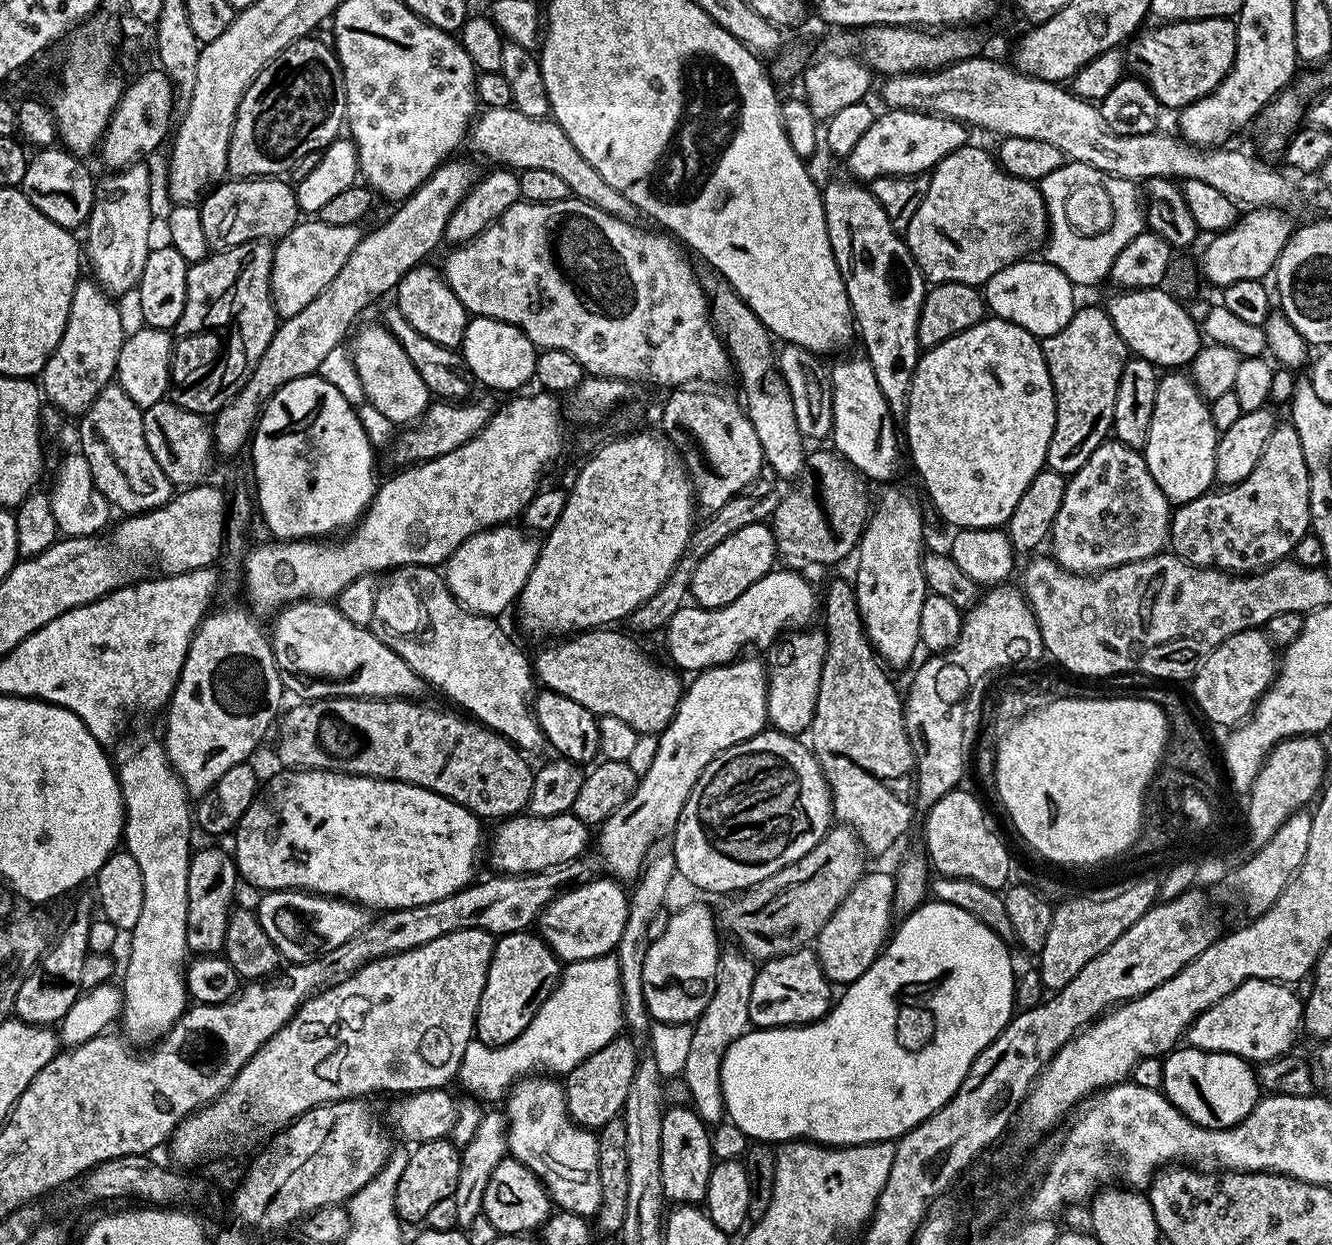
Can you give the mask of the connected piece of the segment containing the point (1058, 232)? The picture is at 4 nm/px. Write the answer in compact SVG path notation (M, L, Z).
M1067 162L1053 173L1046 174L1038 182L1040 192L1044 196L1044 204L1048 207L1050 235L1046 241L1046 259L1054 265L1074 286L1080 284L1096 284L1112 271L1112 263L1122 254L1126 242L1133 240L1139 232L1145 231L1146 212L1142 207L1142 196L1136 193L1137 185L1131 180L1123 180L1120 176L1106 174L1089 164Z

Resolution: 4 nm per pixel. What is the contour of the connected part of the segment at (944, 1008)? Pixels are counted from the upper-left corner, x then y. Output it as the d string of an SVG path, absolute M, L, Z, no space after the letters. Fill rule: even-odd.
M925 902L914 912L907 913L904 920L891 933L876 961L854 981L839 993L824 1019L813 1024L801 1024L795 1028L762 1028L749 1030L726 1050L722 1058L722 1094L727 1119L748 1135L752 1142L791 1142L806 1140L813 1144L822 1144L833 1148L846 1148L850 1144L877 1144L880 1140L895 1142L918 1126L930 1114L934 1114L962 1086L962 1078L970 1070L974 1058L998 1038L998 1034L1008 1025L1014 1015L1012 999L1016 996L1016 980L1012 977L1012 956L1008 953L1005 941L994 930L990 930L974 914L958 910L939 902Z

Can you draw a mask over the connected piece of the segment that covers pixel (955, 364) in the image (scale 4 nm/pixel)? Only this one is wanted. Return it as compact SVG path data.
M985 318L970 326L970 330L962 330L962 334L954 334L954 338L946 338L938 346L927 349L916 363L912 385L908 391L906 417L908 416L908 440L906 436L906 452L912 455L912 464L936 507L936 512L948 524L953 524L953 529L983 528L996 530L1007 525L1010 514L1014 514L1014 506L1018 506L1018 498L1030 486L1034 474L1041 472L1046 467L1050 453L1048 447L1054 434L1056 425L1056 395L1054 386L1050 382L1050 370L1046 370L1046 358L1041 341L1034 334L1022 330L1009 320L999 318Z

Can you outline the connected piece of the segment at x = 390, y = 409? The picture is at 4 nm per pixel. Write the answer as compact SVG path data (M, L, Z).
M380 322L366 325L354 336L350 340L350 353L364 387L365 401L372 403L377 414L385 416L392 424L408 426L419 420L429 406L430 393L426 382L422 382L422 374L414 370L414 362L410 362L398 338L394 338L392 331Z

